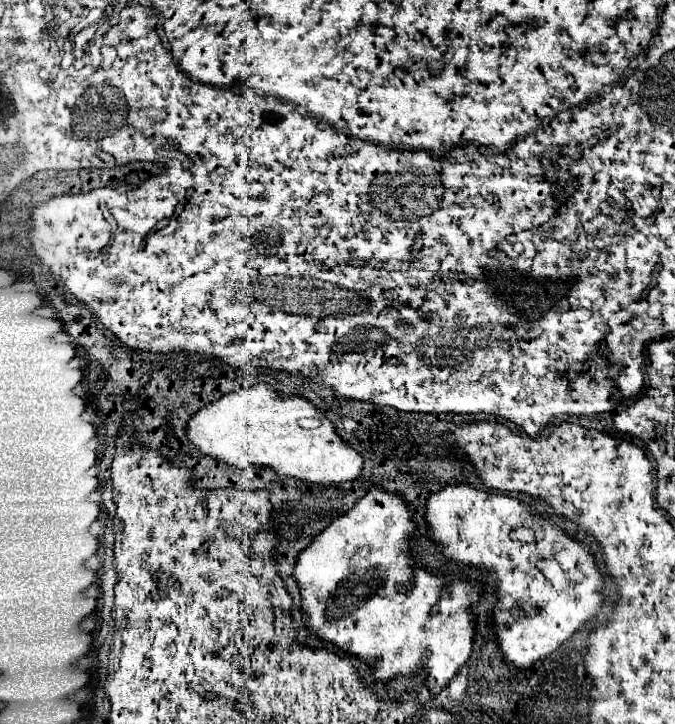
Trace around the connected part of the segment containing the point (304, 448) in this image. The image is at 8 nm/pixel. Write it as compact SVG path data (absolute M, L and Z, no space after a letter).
M256 384L226 394L200 408L186 424L186 438L202 456L234 468L268 468L306 484L340 484L356 480L362 456L334 430L332 422L300 396L280 398L270 386Z

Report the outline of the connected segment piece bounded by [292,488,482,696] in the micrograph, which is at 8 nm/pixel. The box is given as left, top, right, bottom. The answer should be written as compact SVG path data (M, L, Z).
M372 488L354 508L314 536L312 544L298 554L292 578L300 586L300 610L310 636L358 656L368 664L374 682L388 684L396 676L418 674L426 680L430 694L438 696L470 658L474 642L470 606L478 602L482 588L468 582L454 582L446 590L440 588L444 578L424 568L414 568L410 556L404 552L410 544L410 534L414 534L414 522L406 502L382 488Z

